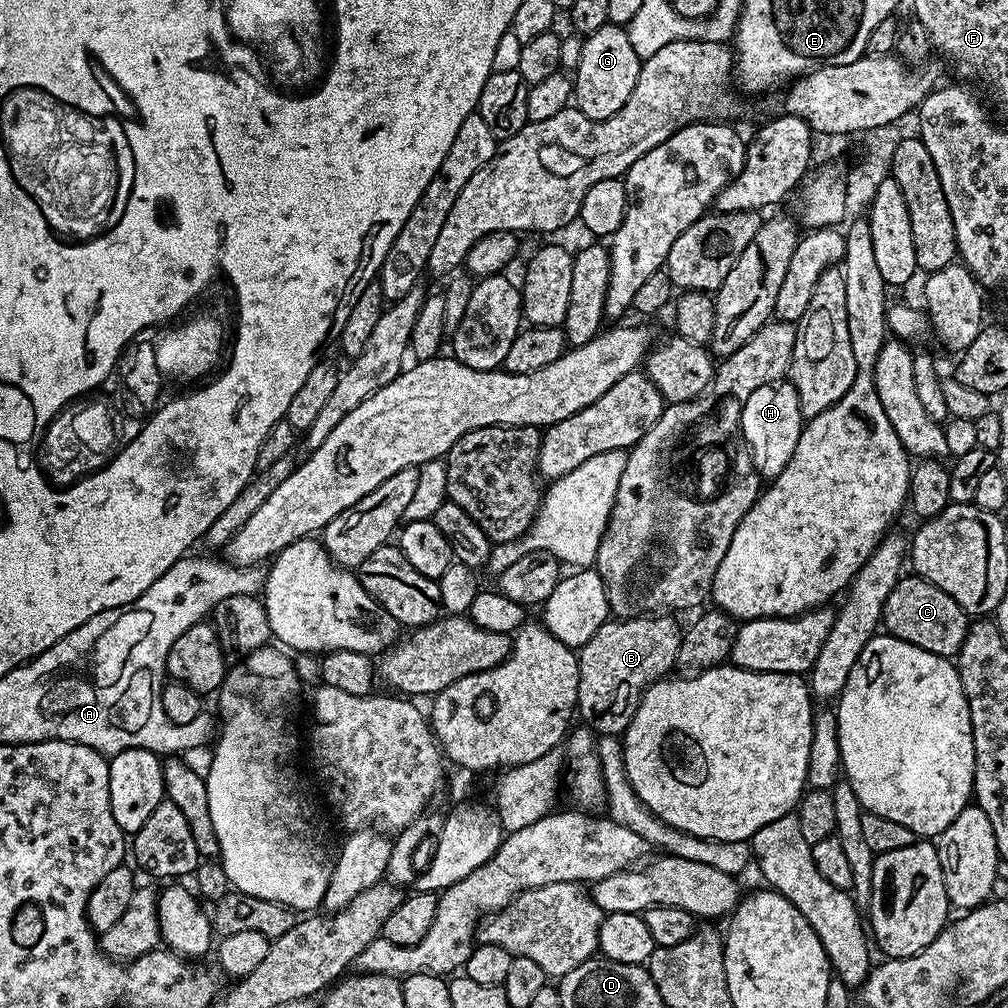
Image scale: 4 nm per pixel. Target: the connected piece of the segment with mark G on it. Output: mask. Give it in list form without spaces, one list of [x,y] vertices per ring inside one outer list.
[[[604,24],[597,32],[589,32],[584,36],[582,59],[574,73],[574,104],[586,118],[591,120],[608,120],[630,98],[630,90],[634,90],[634,82],[638,82],[641,58],[634,54],[634,46],[630,46],[627,27],[619,24]]]

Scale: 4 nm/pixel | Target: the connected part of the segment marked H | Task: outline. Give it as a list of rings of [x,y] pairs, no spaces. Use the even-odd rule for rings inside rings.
[[[780,382],[775,386],[767,384],[746,398],[740,415],[740,429],[748,444],[756,472],[765,481],[775,480],[778,474],[782,474],[782,470],[786,470],[786,462],[794,458],[794,446],[798,446],[798,438],[805,423],[800,399],[791,382]]]

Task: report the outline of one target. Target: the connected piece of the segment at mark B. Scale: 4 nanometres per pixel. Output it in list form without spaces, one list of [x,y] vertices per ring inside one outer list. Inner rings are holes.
[[[649,614],[635,616],[629,620],[608,618],[603,621],[590,642],[583,644],[578,650],[580,677],[578,678],[578,698],[576,706],[578,716],[585,725],[596,733],[597,737],[619,737],[630,726],[634,714],[638,710],[641,698],[644,697],[648,685],[656,680],[665,679],[671,668],[677,667],[678,646],[682,635],[681,625],[676,625],[672,614]]]

